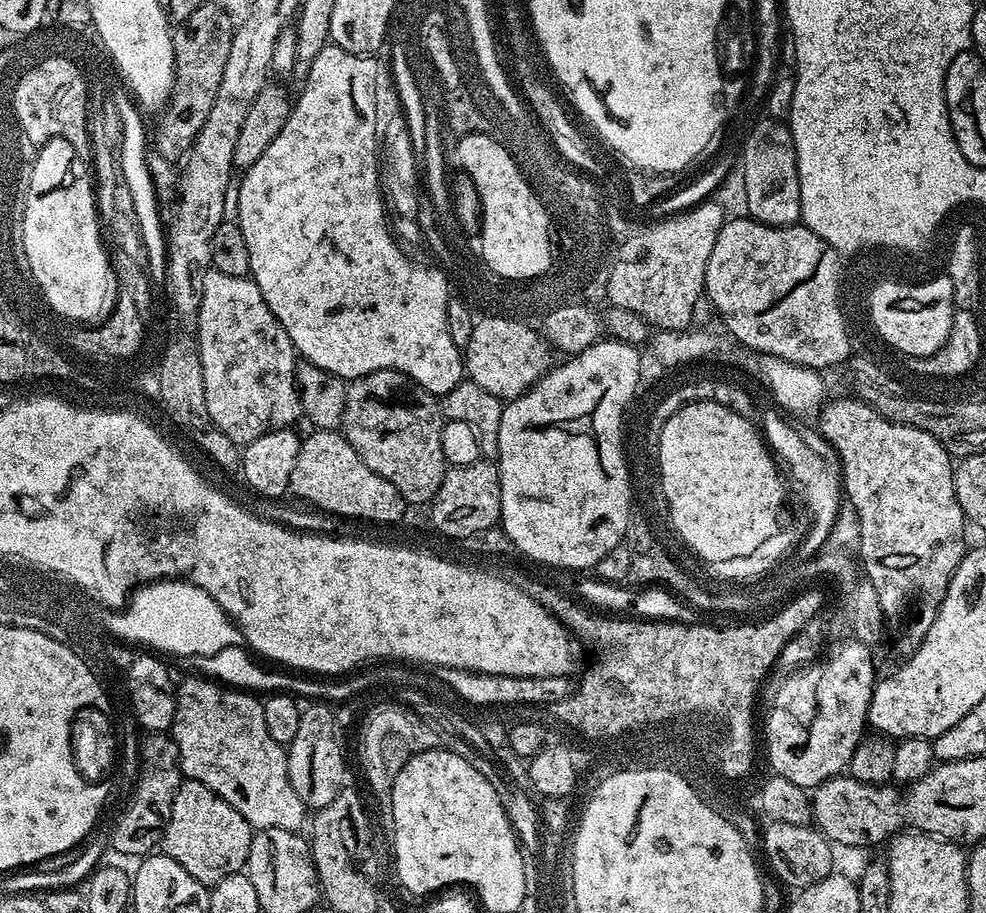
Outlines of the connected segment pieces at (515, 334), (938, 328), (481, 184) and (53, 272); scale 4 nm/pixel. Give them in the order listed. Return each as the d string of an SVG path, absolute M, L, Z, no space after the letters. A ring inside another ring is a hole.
M476 320L472 325L470 342L463 348L462 355L467 379L482 386L482 390L490 390L490 394L502 402L515 400L527 388L537 384L554 364L551 347L540 344L527 328L502 320L485 320L484 323Z
M941 274L936 279L936 284L927 284L920 288L903 288L895 280L884 280L880 285L873 287L872 308L874 318L870 321L874 328L880 324L880 329L875 332L879 339L884 339L892 348L897 348L904 356L928 356L934 354L940 347L947 342L951 333L952 319L958 309L952 283L947 274Z
M472 131L468 135L461 135L456 141L456 160L472 180L480 199L482 227L478 232L478 248L487 252L488 261L491 261L488 272L505 280L540 272L548 262L549 250L554 247L554 225L549 212L525 180L516 160L494 137L484 136L480 132Z
M51 140L39 145L38 151L31 161L27 173L32 184L31 196L28 202L27 219L24 221L23 241L31 257L32 267L39 276L44 289L40 296L45 305L57 317L77 316L80 321L91 320L98 314L106 297L106 290L114 287L112 265L109 263L109 253L106 244L100 241L100 224L96 221L97 193L94 191L94 180L85 157L79 156L65 140Z

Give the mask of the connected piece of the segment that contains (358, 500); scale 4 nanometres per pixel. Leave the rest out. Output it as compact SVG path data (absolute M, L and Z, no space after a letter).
M312 430L300 441L294 474L290 474L290 492L305 505L324 514L352 517L359 522L373 520L376 524L396 524L404 516L406 505L386 478L374 474L350 446L340 430Z

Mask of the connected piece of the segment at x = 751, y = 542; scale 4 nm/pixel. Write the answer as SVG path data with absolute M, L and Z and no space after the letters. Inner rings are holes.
M698 401L695 404L687 404L684 408L677 411L675 416L671 418L671 423L667 423L665 427L663 440L663 467L664 467L664 482L667 488L668 498L672 503L673 515L676 517L676 524L679 525L681 532L692 544L696 545L696 549L704 556L709 557L727 557L737 556L743 552L749 552L749 549L755 548L772 532L773 521L776 515L776 501L778 493L776 488L781 473L776 471L778 467L777 461L770 453L770 449L761 433L758 431L757 425L746 417L740 417L734 410L728 409L726 406L718 405L714 401Z

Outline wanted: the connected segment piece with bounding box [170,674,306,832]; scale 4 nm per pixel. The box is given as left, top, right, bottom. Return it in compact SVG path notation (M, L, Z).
M193 674L189 680L179 681L176 690L176 709L174 710L174 722L170 729L170 739L174 745L175 751L180 751L180 764L178 760L178 768L187 779L194 782L202 782L202 786L210 786L210 790L214 790L214 794L218 794L218 798L222 798L226 802L230 802L230 806L234 806L234 810L238 810L238 814L242 814L242 818L246 818L246 822L250 822L250 826L254 830L261 828L281 828L282 830L290 830L291 832L300 832L305 827L306 816L304 820L304 812L306 813L306 805L302 802L302 798L298 798L298 794L294 792L294 786L290 786L290 778L288 777L288 753L285 745L274 742L274 738L270 738L270 734L266 730L266 718L264 717L263 703L255 695L249 694L244 690L237 690L235 687L221 686L217 681L209 678L201 678L199 675Z

